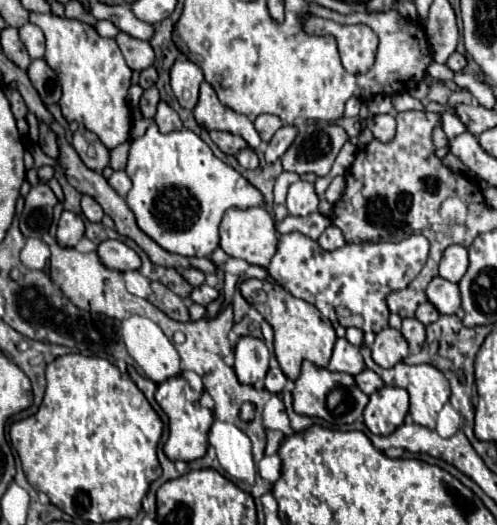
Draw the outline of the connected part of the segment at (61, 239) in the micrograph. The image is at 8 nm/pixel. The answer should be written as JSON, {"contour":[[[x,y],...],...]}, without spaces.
{"contour":[[[63,211],[57,225],[57,243],[61,247],[75,247],[83,233],[85,233],[83,219],[71,211]]]}

